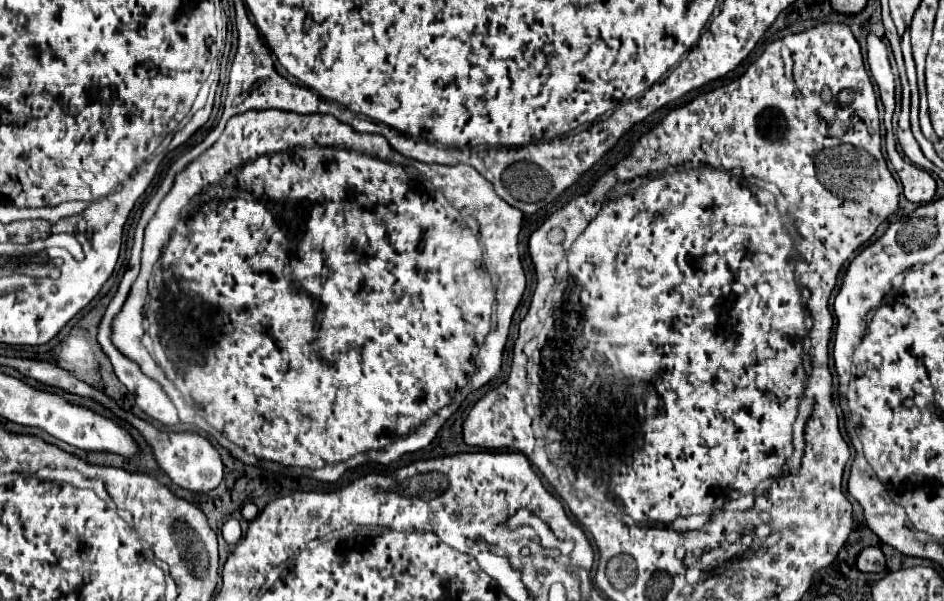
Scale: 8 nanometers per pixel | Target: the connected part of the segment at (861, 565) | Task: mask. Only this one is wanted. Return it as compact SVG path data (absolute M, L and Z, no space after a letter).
M865 547L857 557L857 569L865 573L881 573L885 571L885 555L879 547Z

